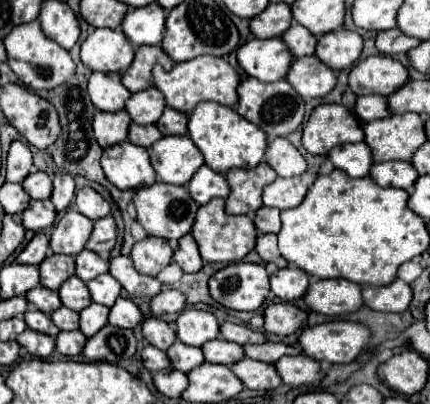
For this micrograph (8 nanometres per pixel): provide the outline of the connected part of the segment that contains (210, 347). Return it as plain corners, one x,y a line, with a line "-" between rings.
213,339
203,345
205,361
209,363
223,363
223,365
233,365
235,361
245,359
245,351
239,343
231,343
225,339

